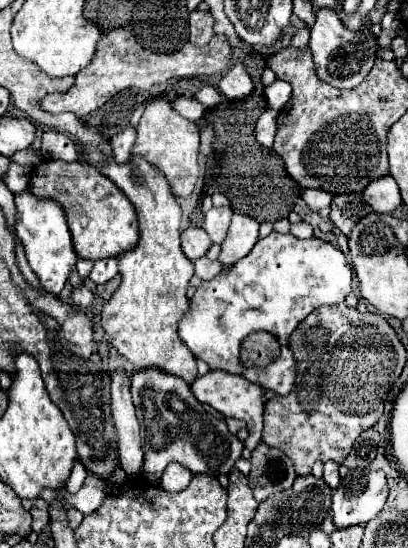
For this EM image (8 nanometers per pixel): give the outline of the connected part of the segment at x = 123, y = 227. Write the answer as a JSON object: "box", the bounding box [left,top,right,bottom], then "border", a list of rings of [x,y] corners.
{"box":[28,160,140,260],"border":[[[44,160],[42,172],[38,168],[34,170],[28,188],[38,198],[52,198],[62,204],[78,258],[102,260],[120,256],[130,248],[136,248],[136,242],[140,240],[140,230],[132,202],[114,182],[102,176],[92,164],[80,160]]]}

